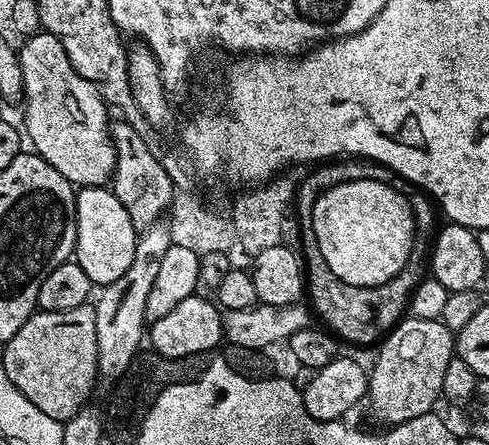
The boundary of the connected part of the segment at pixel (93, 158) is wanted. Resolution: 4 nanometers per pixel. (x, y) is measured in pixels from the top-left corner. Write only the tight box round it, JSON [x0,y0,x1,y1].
[17,32,114,187]

